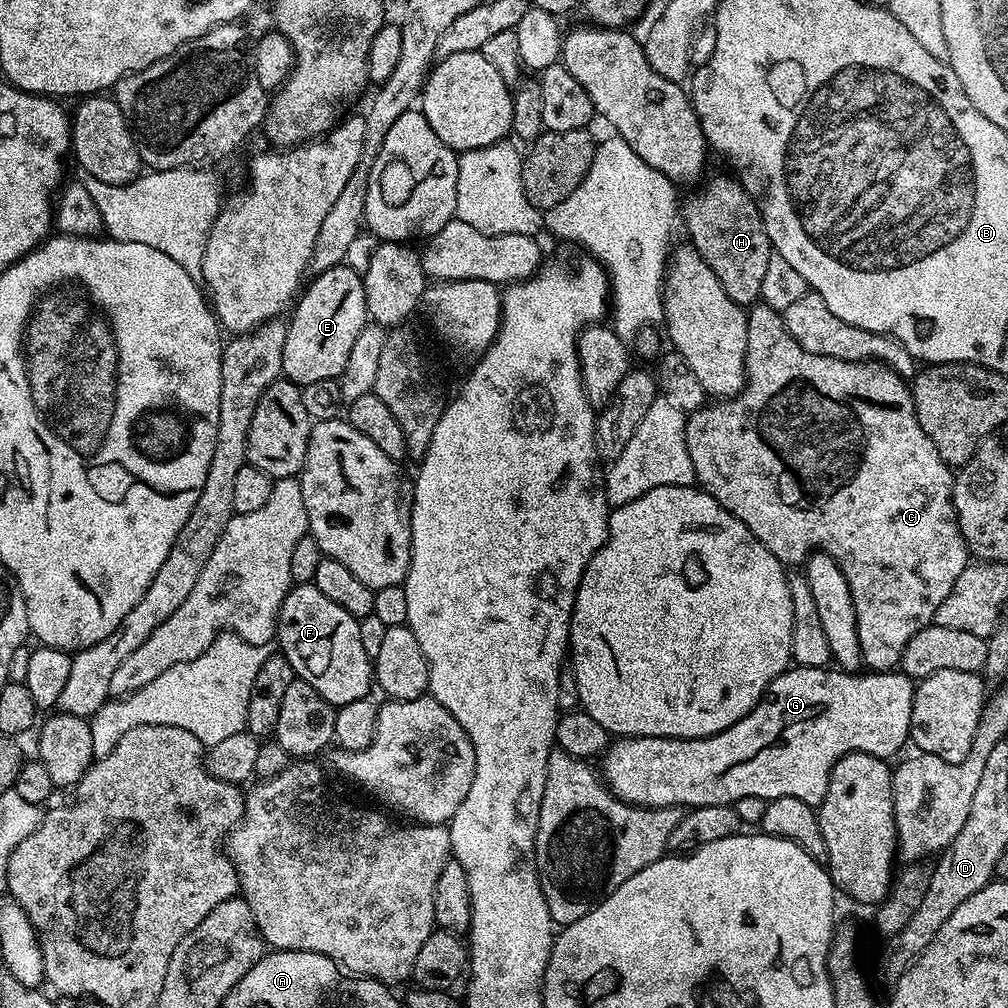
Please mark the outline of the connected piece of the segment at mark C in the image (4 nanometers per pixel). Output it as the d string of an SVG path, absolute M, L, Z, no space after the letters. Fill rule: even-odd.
M757 302L747 309L748 337L746 338L746 362L744 363L744 389L737 396L720 398L708 402L705 408L697 412L688 412L684 422L686 434L686 450L690 454L690 462L694 462L696 484L718 501L726 511L734 514L747 528L778 558L785 566L803 565L814 550L830 554L834 562L846 574L846 582L850 582L850 594L854 598L854 614L858 622L858 642L862 646L863 667L873 672L886 672L895 669L902 658L902 650L906 650L906 642L918 634L936 618L938 606L946 602L946 594L954 590L954 582L958 582L958 574L968 567L970 553L968 543L956 521L956 511L952 505L953 469L934 450L934 442L918 426L918 418L912 401L912 390L909 381L900 376L881 360L843 360L842 358L826 358L822 354L810 354L810 350L802 350L798 342L786 330L784 317L775 312L771 306Z

